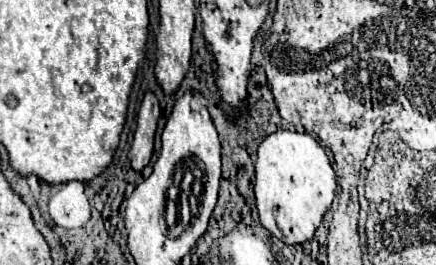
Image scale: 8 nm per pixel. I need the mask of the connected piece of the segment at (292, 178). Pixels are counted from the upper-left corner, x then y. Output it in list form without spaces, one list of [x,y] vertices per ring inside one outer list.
[[[275,131],[263,139],[255,161],[255,203],[265,229],[287,245],[313,239],[335,197],[335,171],[325,149],[307,133]]]

